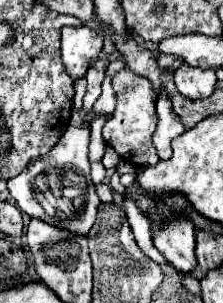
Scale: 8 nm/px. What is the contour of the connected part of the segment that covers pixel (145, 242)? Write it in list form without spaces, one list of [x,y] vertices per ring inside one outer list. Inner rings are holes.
[[[127,196],[122,203],[126,211],[129,225],[140,249],[159,265],[169,263],[153,245],[150,222],[140,211],[136,200]]]

